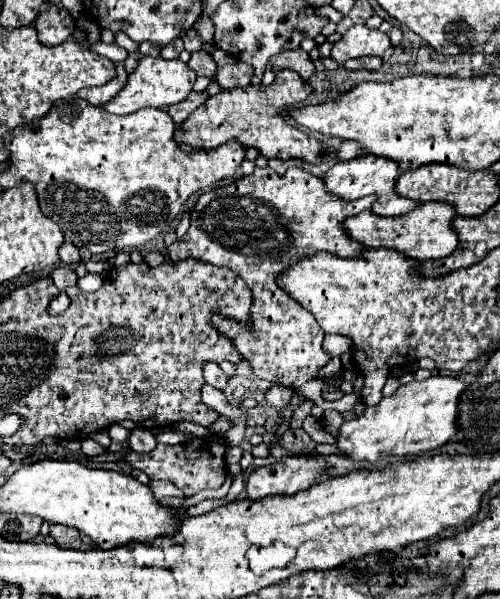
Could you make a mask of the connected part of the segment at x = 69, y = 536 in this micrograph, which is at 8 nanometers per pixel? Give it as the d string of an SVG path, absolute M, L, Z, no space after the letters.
M53 524L49 528L49 534L57 542L57 546L61 546L61 548L81 548L81 536L73 528L65 528L65 526Z

